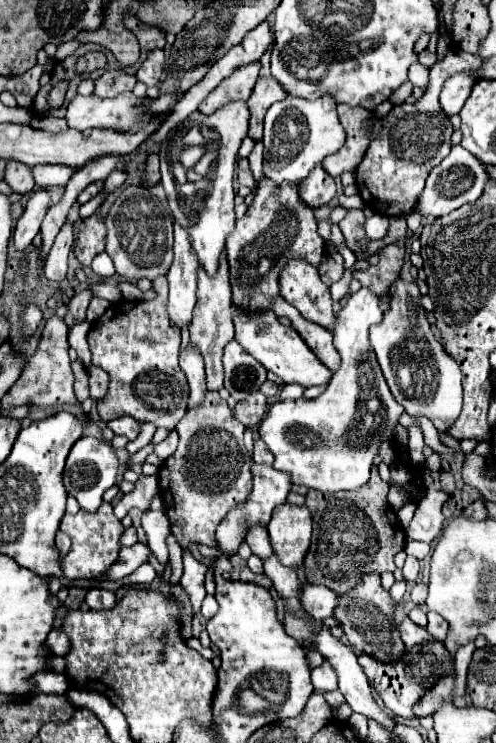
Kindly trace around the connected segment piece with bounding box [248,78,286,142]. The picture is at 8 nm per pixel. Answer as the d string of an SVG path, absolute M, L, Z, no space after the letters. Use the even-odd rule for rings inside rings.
M258 78L254 92L250 96L250 132L248 136L258 142L262 140L262 124L264 124L264 116L268 112L268 108L274 102L280 102L286 98L286 92L282 90L282 86L278 86L278 82L274 82L274 78Z

